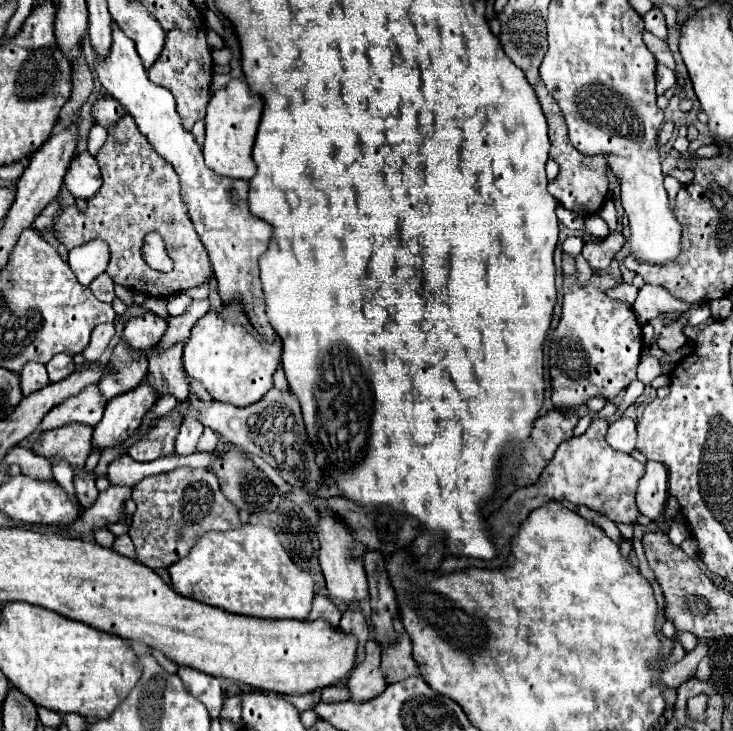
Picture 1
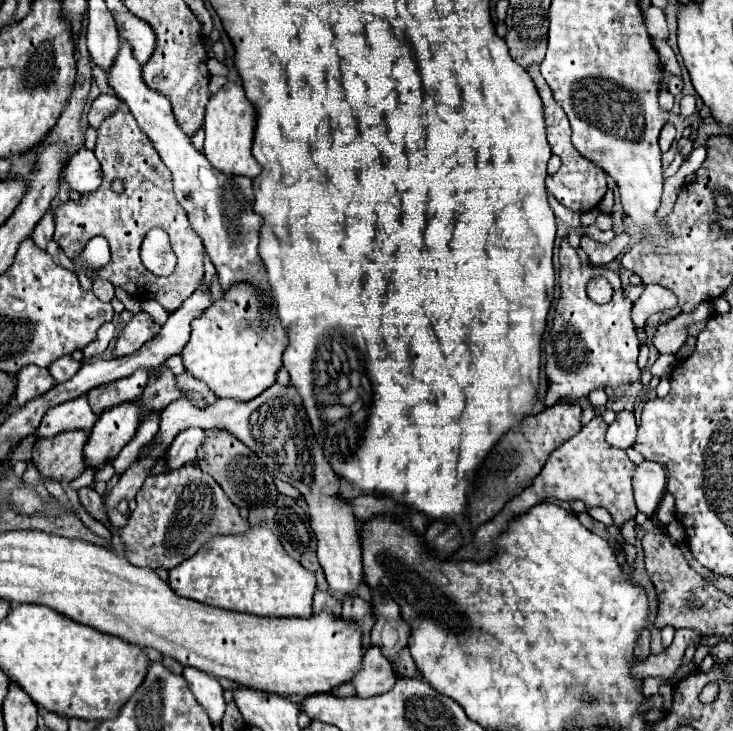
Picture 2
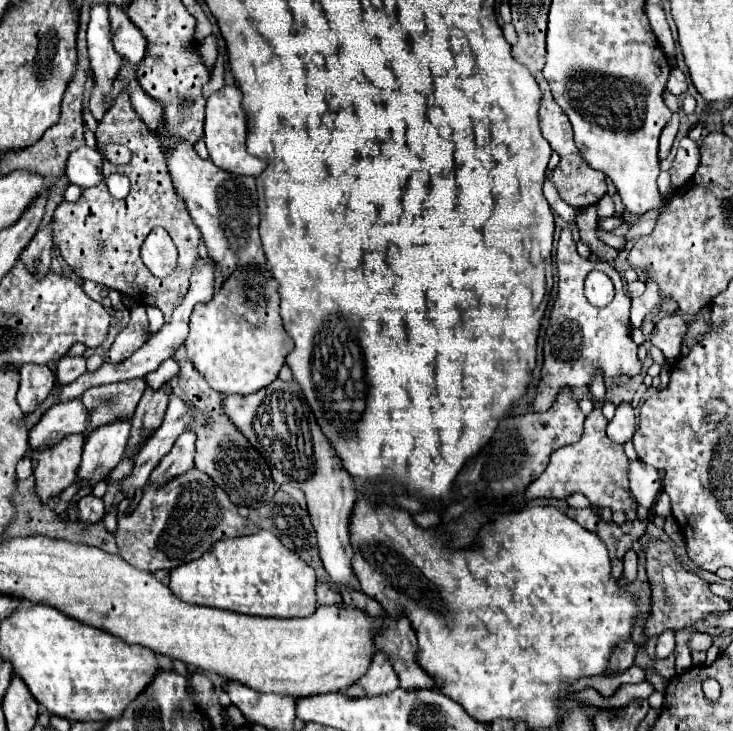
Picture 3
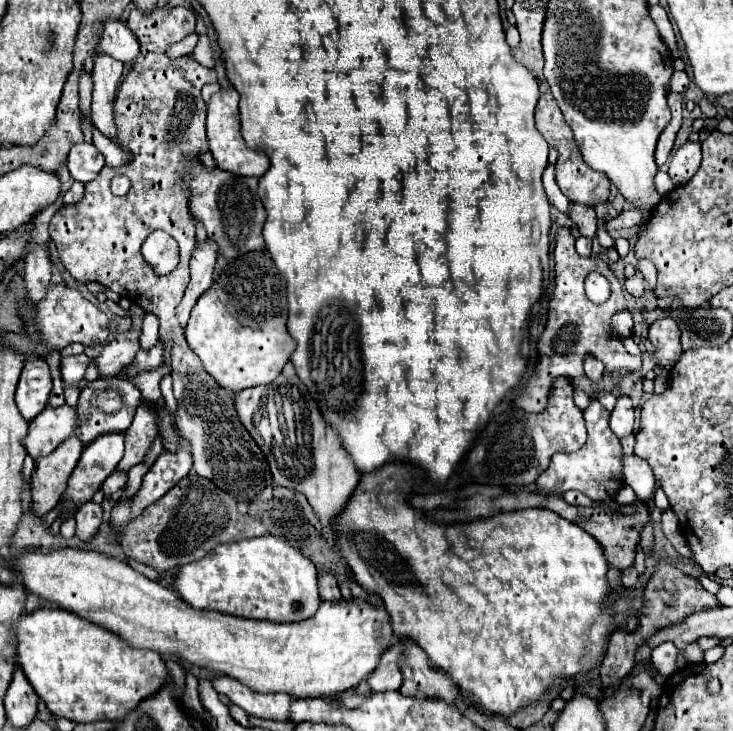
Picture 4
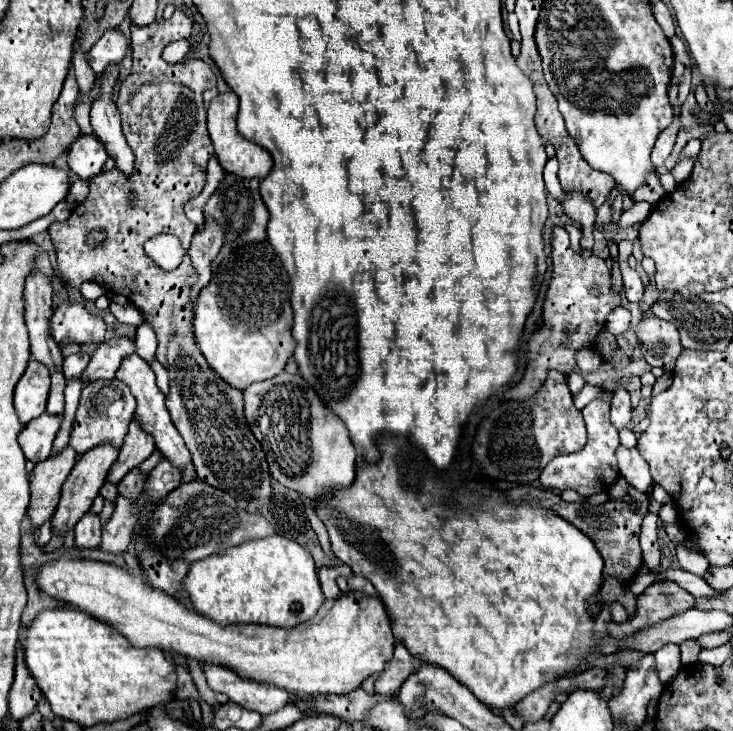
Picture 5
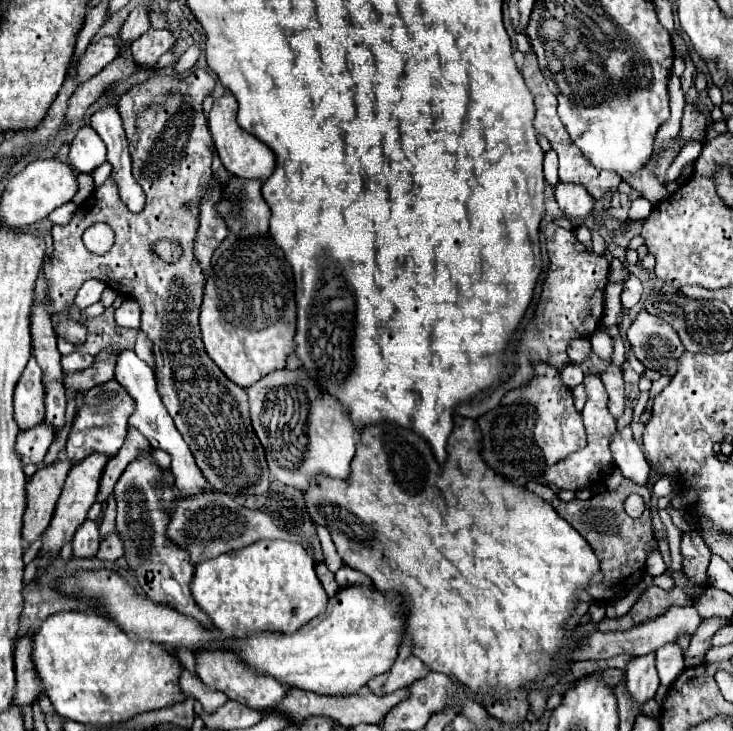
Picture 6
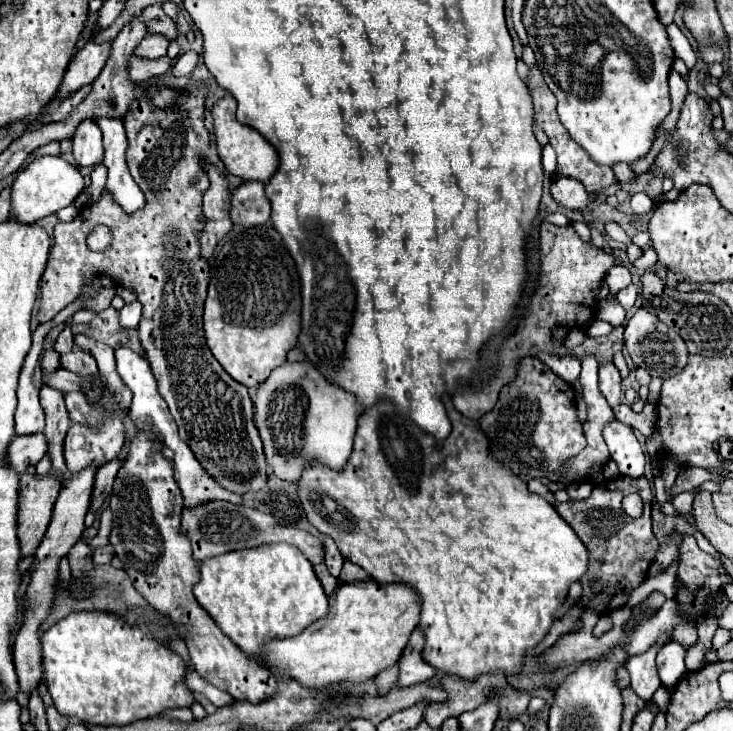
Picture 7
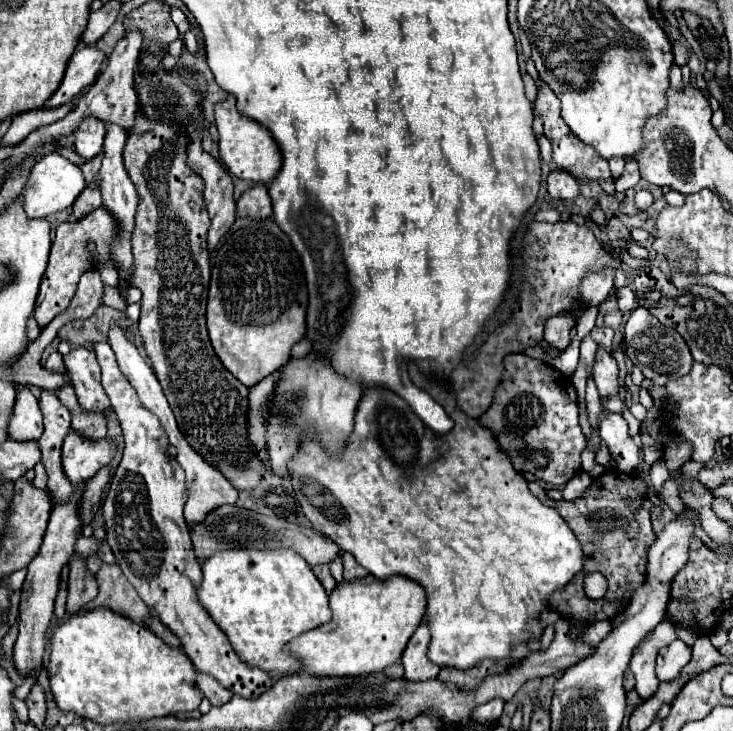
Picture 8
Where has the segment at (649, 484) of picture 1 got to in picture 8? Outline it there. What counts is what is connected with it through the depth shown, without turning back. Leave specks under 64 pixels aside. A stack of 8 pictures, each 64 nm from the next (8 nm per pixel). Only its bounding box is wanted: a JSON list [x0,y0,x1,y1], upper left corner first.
[600,412,642,474]

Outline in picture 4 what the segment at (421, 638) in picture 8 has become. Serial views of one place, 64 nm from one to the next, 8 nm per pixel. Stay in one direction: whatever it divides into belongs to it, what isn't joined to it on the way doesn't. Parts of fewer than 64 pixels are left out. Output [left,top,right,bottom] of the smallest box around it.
[368,646,402,692]

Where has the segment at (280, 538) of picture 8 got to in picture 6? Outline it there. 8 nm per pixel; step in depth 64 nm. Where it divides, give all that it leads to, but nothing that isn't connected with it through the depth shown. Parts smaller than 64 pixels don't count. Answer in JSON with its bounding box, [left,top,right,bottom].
[166,490,312,564]

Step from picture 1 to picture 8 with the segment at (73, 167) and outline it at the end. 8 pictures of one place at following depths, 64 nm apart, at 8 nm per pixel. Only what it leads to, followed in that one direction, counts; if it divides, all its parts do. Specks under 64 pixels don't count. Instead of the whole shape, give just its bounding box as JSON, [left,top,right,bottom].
[74,116,106,162]

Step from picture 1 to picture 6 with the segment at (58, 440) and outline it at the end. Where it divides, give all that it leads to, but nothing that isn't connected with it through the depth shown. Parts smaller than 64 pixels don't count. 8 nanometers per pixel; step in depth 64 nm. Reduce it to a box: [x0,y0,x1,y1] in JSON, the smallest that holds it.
[22,458,72,542]

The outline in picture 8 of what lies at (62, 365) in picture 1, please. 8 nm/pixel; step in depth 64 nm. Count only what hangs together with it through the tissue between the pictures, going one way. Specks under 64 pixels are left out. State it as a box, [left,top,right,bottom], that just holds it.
[64,346,110,414]

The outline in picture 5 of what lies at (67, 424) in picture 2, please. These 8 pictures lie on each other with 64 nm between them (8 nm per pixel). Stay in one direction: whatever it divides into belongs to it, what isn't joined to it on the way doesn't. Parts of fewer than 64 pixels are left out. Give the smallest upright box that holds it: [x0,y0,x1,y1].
[18,412,64,464]

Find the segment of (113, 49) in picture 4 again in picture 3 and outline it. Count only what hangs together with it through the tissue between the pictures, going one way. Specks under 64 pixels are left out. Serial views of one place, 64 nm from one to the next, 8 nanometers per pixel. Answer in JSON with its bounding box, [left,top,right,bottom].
[108,4,146,66]

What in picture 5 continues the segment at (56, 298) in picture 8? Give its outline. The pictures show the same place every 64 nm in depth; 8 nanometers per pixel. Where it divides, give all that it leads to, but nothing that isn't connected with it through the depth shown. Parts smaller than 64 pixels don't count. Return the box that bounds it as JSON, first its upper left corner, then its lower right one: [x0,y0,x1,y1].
[48,10,272,500]

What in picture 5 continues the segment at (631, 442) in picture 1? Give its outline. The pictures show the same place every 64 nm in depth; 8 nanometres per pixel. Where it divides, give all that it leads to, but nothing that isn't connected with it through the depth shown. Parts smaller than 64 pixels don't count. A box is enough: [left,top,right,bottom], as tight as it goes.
[610,388,632,430]

